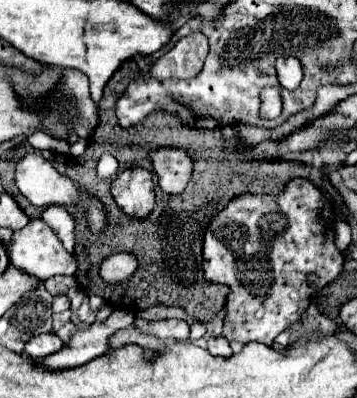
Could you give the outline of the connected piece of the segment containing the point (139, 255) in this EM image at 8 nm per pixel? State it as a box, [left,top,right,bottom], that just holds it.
[39,62,341,322]

